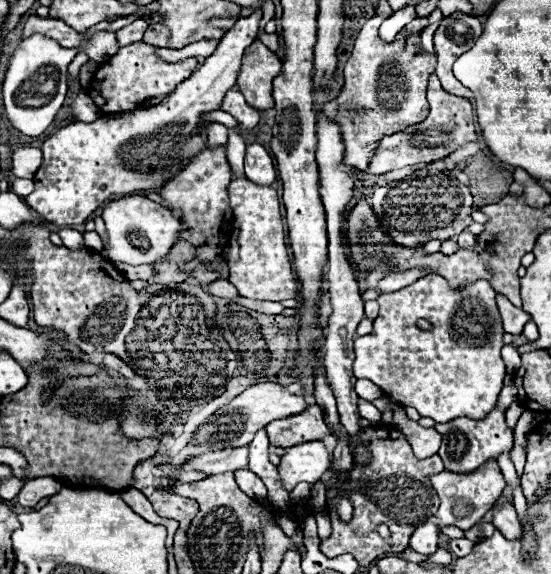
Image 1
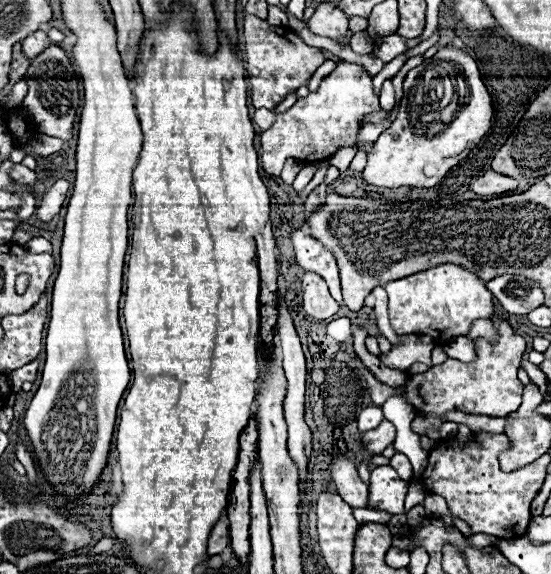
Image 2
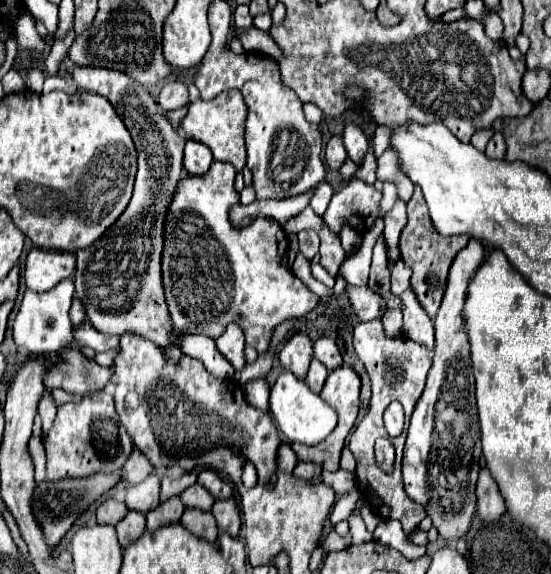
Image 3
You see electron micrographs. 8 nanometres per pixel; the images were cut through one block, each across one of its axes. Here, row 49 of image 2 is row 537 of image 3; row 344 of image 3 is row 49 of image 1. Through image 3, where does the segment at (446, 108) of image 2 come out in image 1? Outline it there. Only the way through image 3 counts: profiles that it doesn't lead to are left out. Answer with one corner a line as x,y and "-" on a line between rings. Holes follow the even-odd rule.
456,12
452,16
446,16
436,34
434,34
434,48
438,56
436,76
446,92
452,92
454,96
472,100
472,92
464,88
452,74
452,64
456,62
456,56
464,54
472,44
478,40
482,32
482,22
476,16

